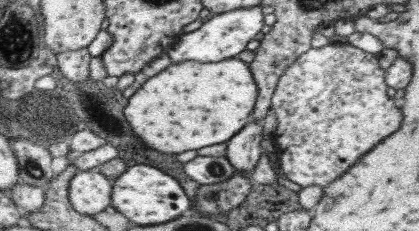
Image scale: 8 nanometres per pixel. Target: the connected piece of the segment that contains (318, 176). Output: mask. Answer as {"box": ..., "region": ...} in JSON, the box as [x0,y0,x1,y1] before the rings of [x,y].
{"box":[269,43,402,189],"region":[[[328,43],[319,48],[309,48],[304,54],[298,55],[295,61],[283,70],[283,73],[278,77],[274,92],[272,93],[269,111],[273,113],[277,121],[275,134],[271,139],[275,145],[273,153],[277,158],[283,175],[285,175],[288,181],[301,186],[301,188],[315,185],[323,189],[325,186],[329,186],[329,183],[333,182],[337,177],[345,174],[349,167],[352,167],[363,154],[372,150],[377,143],[380,143],[385,137],[397,131],[399,125],[401,125],[402,117],[400,102],[386,96],[385,70],[379,68],[377,60],[378,55],[361,51],[361,49],[357,49],[357,47],[353,47],[347,43]]]}

